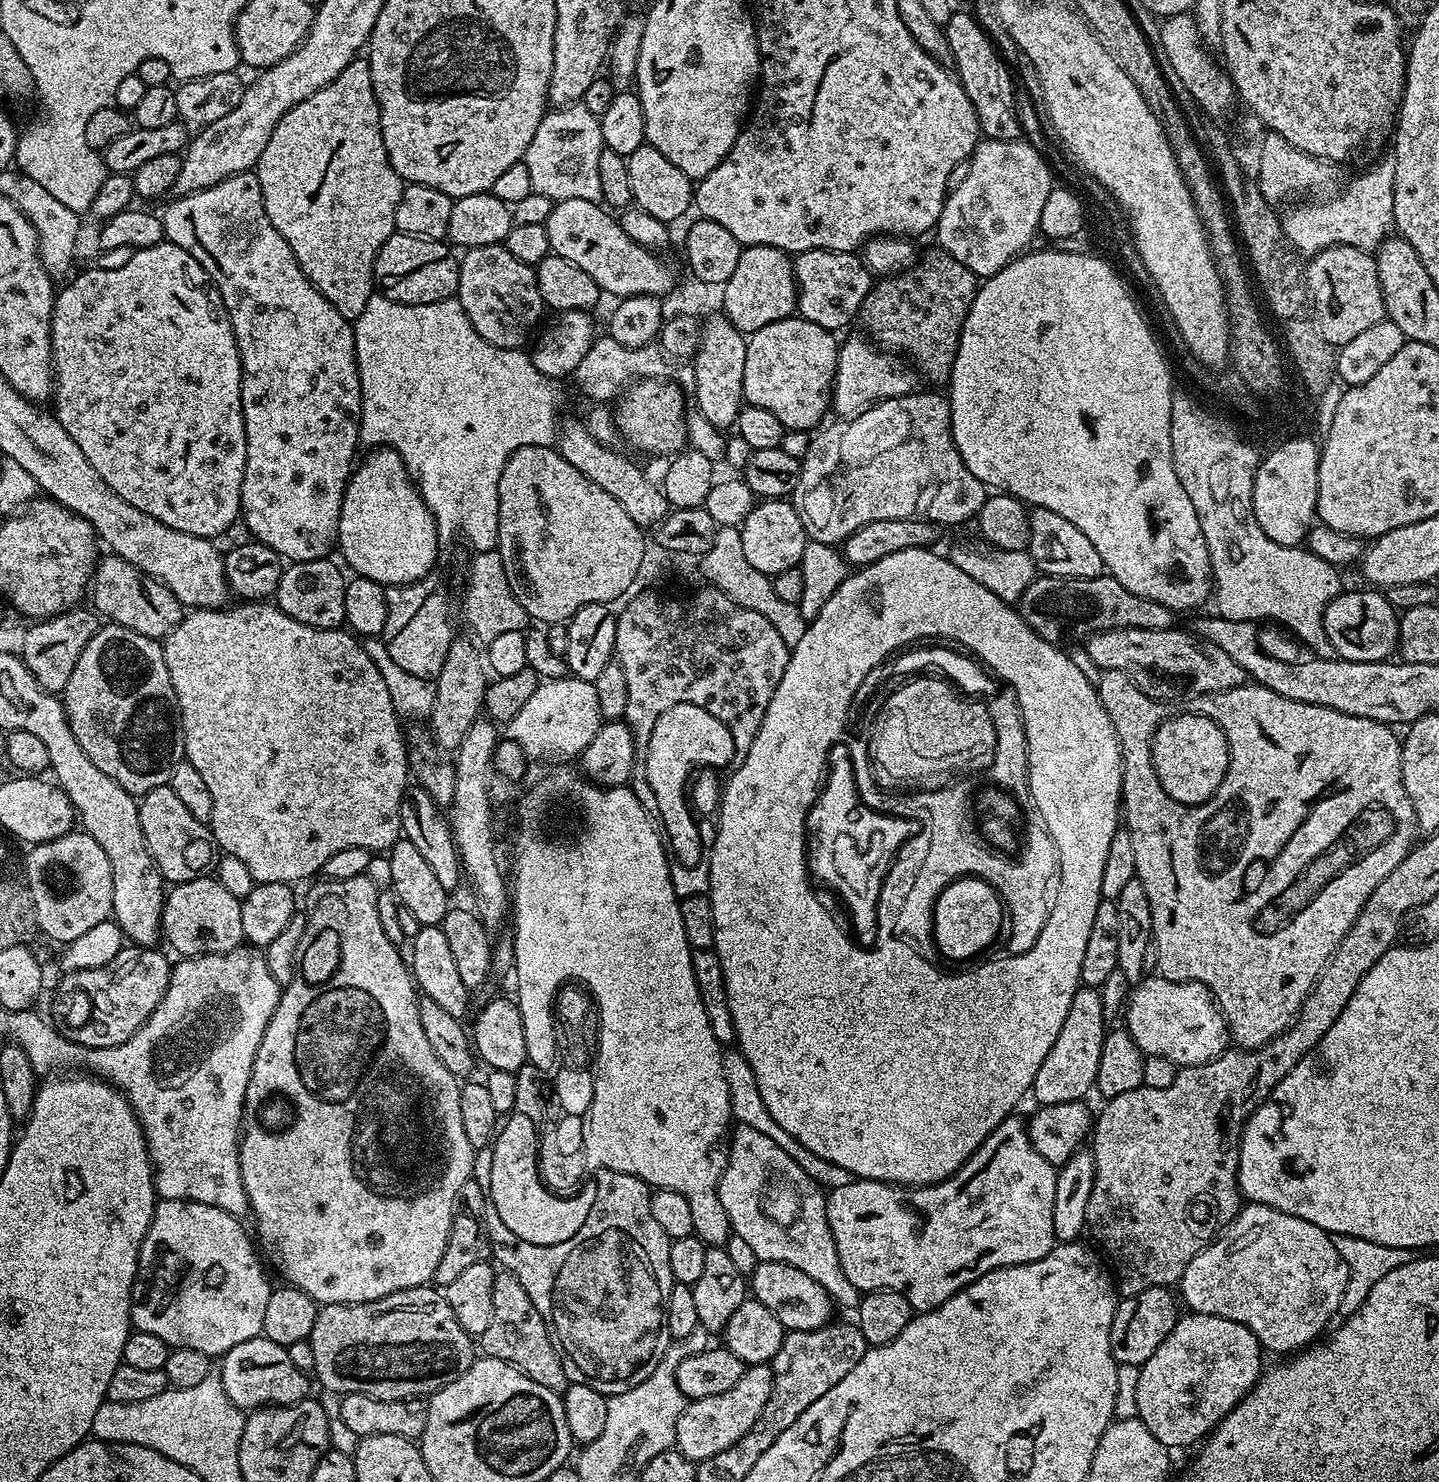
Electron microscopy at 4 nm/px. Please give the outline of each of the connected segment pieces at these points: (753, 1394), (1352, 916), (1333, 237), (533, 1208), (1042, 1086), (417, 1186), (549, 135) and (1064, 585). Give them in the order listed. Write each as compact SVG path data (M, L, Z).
M767 1363L745 1367L742 1378L730 1390L722 1394L713 1394L710 1398L693 1400L685 1403L684 1412L678 1418L675 1447L686 1459L699 1462L706 1458L714 1458L714 1454L722 1454L738 1438L742 1438L758 1422L758 1414L762 1414L762 1406L766 1406L766 1398L770 1398L772 1389L772 1370Z
M1110 670L1109 672L1101 671L1098 679L1098 691L1102 706L1106 706L1106 714L1110 714L1110 722L1114 722L1114 734L1118 734L1118 742L1120 743L1120 753L1122 754L1122 820L1126 825L1126 831L1130 834L1130 842L1134 842L1134 862L1136 863L1136 879L1142 882L1142 886L1146 886L1146 898L1150 898L1150 914L1152 915L1152 940L1154 941L1154 968L1161 976L1165 976L1168 980L1177 980L1185 984L1186 982L1198 982L1206 985L1212 992L1212 997L1216 999L1216 1004L1220 1007L1220 1012L1224 1016L1224 1021L1228 1024L1228 1030L1233 1041L1236 1040L1241 1049L1247 1050L1250 1048L1263 1048L1265 1044L1269 1044L1274 1037L1282 1034L1292 1025L1296 1018L1296 1013L1299 1012L1301 1006L1304 1005L1304 999L1308 997L1309 992L1316 987L1316 980L1321 972L1324 971L1329 960L1336 955L1336 947L1342 942L1342 938L1350 930L1350 926L1358 918L1358 914L1362 910L1362 906L1366 906L1366 902L1370 898L1370 894L1374 894L1374 890L1378 886L1378 882L1382 882L1382 878L1386 878L1386 874L1390 874L1396 869L1406 857L1408 857L1410 849L1413 847L1414 841L1418 836L1416 827L1416 815L1414 814L1414 806L1410 802L1410 798L1406 794L1406 786L1402 782L1402 762L1400 761L1400 745L1402 743L1399 735L1395 736L1393 729L1387 724L1380 724L1376 720L1370 718L1358 718L1350 714L1342 714L1333 708L1326 706L1318 706L1317 704L1307 704L1306 702L1294 702L1290 698L1282 698L1282 694L1274 694L1274 690L1270 690L1266 686L1255 682L1245 682L1242 686L1231 688L1225 692L1213 692L1211 694L1196 694L1191 697L1193 709L1202 710L1203 714L1208 716L1219 726L1226 738L1229 746L1229 773L1223 783L1222 794L1237 796L1242 806L1236 808L1215 808L1212 812L1204 812L1204 804L1199 804L1196 807L1180 804L1174 798L1168 796L1166 790L1163 789L1162 782L1159 781L1159 775L1156 773L1155 764L1152 761L1152 739L1155 736L1156 728L1159 727L1161 721L1165 719L1165 705L1147 696L1140 689L1139 684L1132 679L1131 676L1118 670Z
M1391 159L1377 168L1348 180L1333 196L1321 204L1300 204L1293 212L1283 213L1284 236L1296 246L1299 240L1312 240L1313 249L1321 252L1334 244L1354 246L1364 252L1379 249L1393 231L1392 223L1392 166Z
M511 1113L504 1124L499 1127L492 1143L492 1166L490 1185L488 1191L492 1193L494 1206L497 1207L498 1214L504 1220L505 1225L510 1229L522 1231L524 1226L530 1226L530 1222L520 1222L530 1218L544 1218L544 1220L554 1220L554 1222L540 1222L534 1228L540 1226L541 1237L559 1238L564 1234L578 1232L582 1222L586 1220L587 1214L578 1212L578 1216L572 1216L572 1206L576 1202L558 1202L558 1200L542 1200L542 1188L540 1182L536 1182L534 1169L538 1166L540 1152L538 1152L538 1134L530 1134L530 1124L528 1130L526 1124L522 1124L522 1117L526 1113Z
M1087 986L1080 987L1074 994L1066 1022L1062 1022L1062 1030L1058 1030L1058 1038L1054 1046L1050 1046L1050 1054L1046 1054L1046 1062L1042 1062L1032 1083L1031 1095L1036 1096L1037 1105L1084 1100L1087 1092L1093 1091L1106 1031L1104 1000L1100 994L1097 989Z
M367 875L355 876L354 878L342 878L341 880L321 879L321 884L311 885L312 893L308 900L312 903L312 908L308 912L308 925L302 934L300 949L296 955L296 977L280 993L280 1001L266 1026L266 1034L262 1034L262 1042L258 1046L258 1054L254 1058L254 1066L250 1074L250 1082L246 1086L246 1098L244 1099L244 1118L242 1121L242 1131L240 1133L240 1177L244 1183L244 1192L248 1195L248 1207L251 1215L256 1215L256 1232L260 1235L259 1243L272 1251L272 1260L284 1271L284 1276L289 1285L294 1288L302 1289L305 1294L317 1305L325 1304L361 1304L362 1302L374 1302L386 1294L394 1294L398 1290L407 1288L418 1288L427 1285L435 1277L438 1270L438 1262L442 1260L442 1254L448 1245L448 1235L452 1225L452 1213L458 1204L458 1197L462 1190L462 1182L473 1179L472 1163L476 1161L476 1153L470 1146L470 1141L466 1139L466 1130L462 1126L462 1113L458 1098L460 1097L461 1081L442 1062L438 1062L438 1054L434 1054L434 1049L430 1047L430 1041L426 1039L426 1033L422 1031L422 1022L418 1022L418 989L416 981L412 979L409 965L400 957L401 949L386 938L386 930L382 930L382 922L378 918L378 889L368 880Z
M583 102L553 107L545 111L542 122L538 122L538 130L534 130L534 138L530 138L530 146L526 150L522 163L530 170L530 182L533 193L538 197L545 196L548 202L565 200L566 198L586 198L602 201L602 178L598 174L598 158L602 158L604 139L600 117L590 114Z
M1107 574L1094 578L1082 578L1081 580L1068 580L1064 576L1037 575L1030 586L1018 601L1020 617L1046 642L1057 646L1067 645L1067 640L1083 641L1095 632L1108 632L1112 628L1141 628L1142 630L1162 630L1173 627L1174 613L1171 608L1162 606L1158 602L1150 602L1150 598L1138 598L1138 594L1130 594L1122 582L1118 582Z

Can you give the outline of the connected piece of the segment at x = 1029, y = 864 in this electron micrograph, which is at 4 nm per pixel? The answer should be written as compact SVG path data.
M955 788L942 794L929 794L928 796L915 796L906 801L906 812L913 821L920 820L918 831L901 846L892 861L888 872L883 877L884 884L880 888L880 897L876 903L876 926L881 937L892 935L891 939L896 942L909 944L918 954L931 957L934 952L934 937L932 934L932 911L936 905L936 899L947 884L959 880L962 876L978 876L981 880L988 881L1001 896L1004 897L1008 909L1010 921L1010 935L1006 941L1006 948L1011 955L1017 956L1034 942L1038 942L1038 934L1042 934L1042 926L1046 926L1048 909L1050 907L1050 885L1058 872L1056 862L1056 847L1050 838L1050 834L1043 826L1035 826L1028 832L1028 841L1023 841L1022 851L1019 853L1020 860L1012 860L1011 855L997 850L984 839L978 831L977 825L972 824L972 816L968 813L970 798L966 790Z

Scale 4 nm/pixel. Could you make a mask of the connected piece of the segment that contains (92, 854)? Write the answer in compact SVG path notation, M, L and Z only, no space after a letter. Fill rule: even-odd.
M73 830L65 836L48 840L45 844L34 844L27 849L28 857L24 860L24 876L28 879L27 891L33 912L36 915L37 927L52 940L61 940L61 945L67 946L72 941L82 938L86 930L98 926L98 922L112 916L114 902L114 874L110 870L110 858L106 858L106 850L94 842L87 832Z

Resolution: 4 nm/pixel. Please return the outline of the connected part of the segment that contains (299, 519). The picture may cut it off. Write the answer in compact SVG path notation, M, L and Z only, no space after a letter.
M255 171L239 172L214 186L189 196L178 196L171 201L165 212L162 212L164 221L164 235L167 243L176 244L186 250L206 270L212 283L220 291L222 302L228 311L232 329L236 335L236 345L240 351L240 365L242 366L242 414L246 426L246 470L242 482L240 495L240 516L242 524L252 531L253 541L270 546L281 558L288 562L301 560L322 560L333 551L340 531L340 511L342 498L354 471L354 461L357 459L356 448L360 444L360 371L356 365L356 333L353 325L329 302L320 291L306 278L306 274L298 266L294 258L294 250L278 234L274 222L266 214L266 206L262 202L262 186L258 182Z

